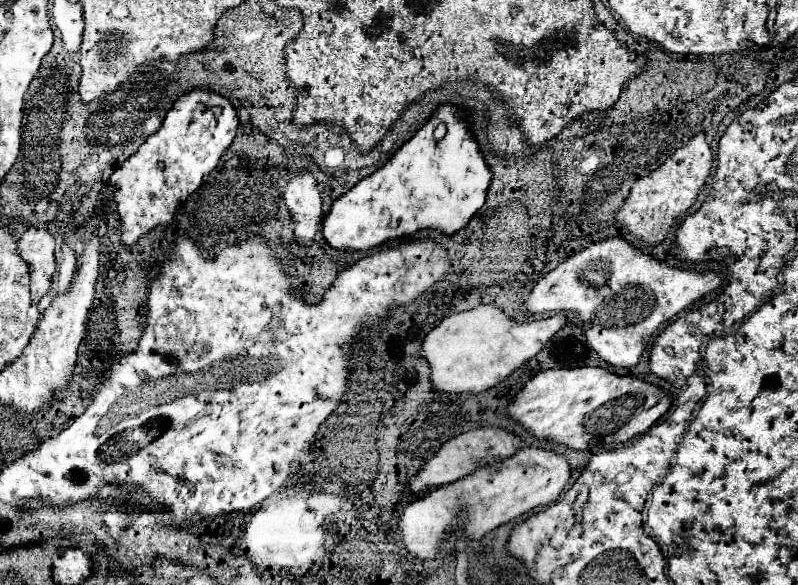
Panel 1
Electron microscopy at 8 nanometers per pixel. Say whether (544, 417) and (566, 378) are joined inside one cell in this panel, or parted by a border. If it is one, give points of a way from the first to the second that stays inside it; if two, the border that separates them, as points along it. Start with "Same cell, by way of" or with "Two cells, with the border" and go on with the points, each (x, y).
Same cell, by way of (566, 402)

